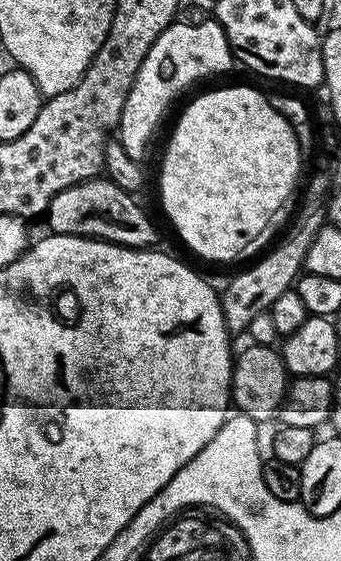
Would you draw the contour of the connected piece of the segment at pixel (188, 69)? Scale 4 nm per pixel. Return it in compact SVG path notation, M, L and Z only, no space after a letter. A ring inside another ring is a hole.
M216 19L201 20L198 24L181 24L174 22L169 25L159 38L155 38L155 46L147 50L147 58L143 58L143 66L139 66L139 74L131 86L131 94L127 94L121 123L117 125L115 132L119 137L123 150L131 154L139 162L144 161L145 147L149 144L149 139L153 136L153 131L161 124L161 119L165 116L165 111L169 108L169 103L180 94L184 88L192 86L196 80L205 80L208 76L221 76L229 67L234 67L233 51L227 42L227 34L223 34L223 26L217 24Z

